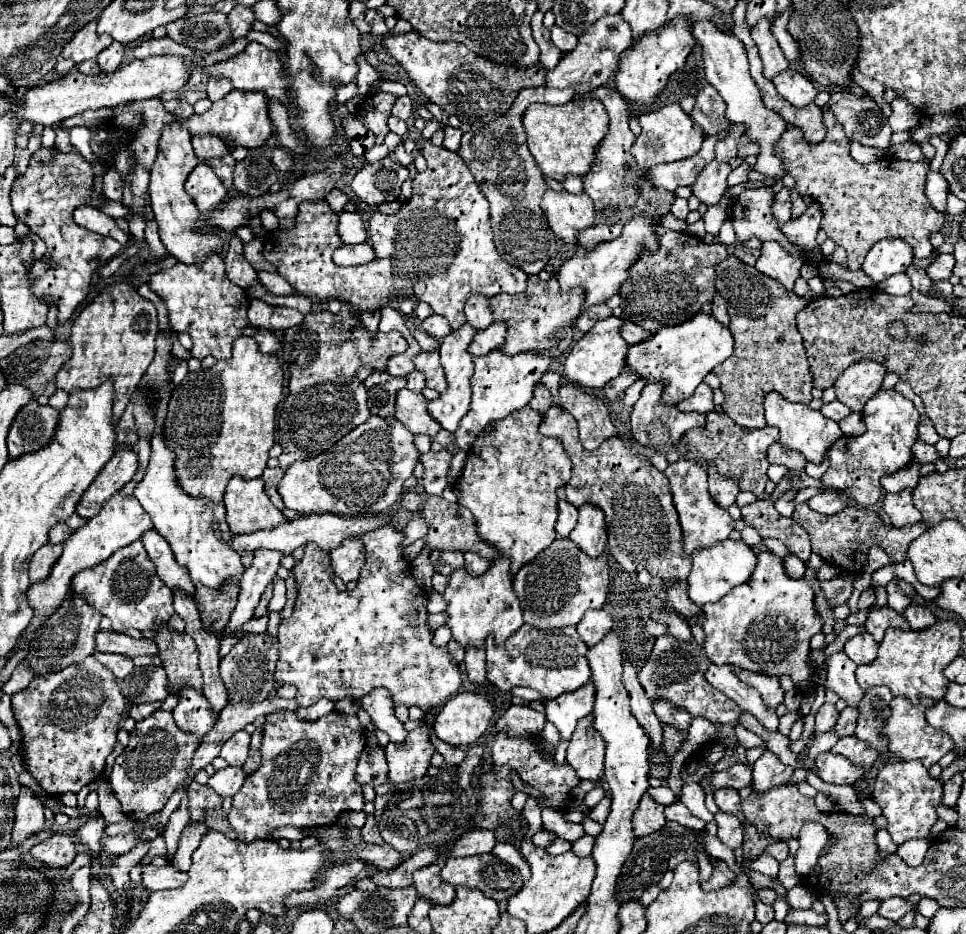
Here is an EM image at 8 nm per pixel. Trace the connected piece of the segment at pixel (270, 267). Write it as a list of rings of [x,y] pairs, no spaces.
[[[253,239],[251,243],[245,245],[245,259],[251,263],[251,267],[255,271],[275,273],[275,265],[273,263],[267,263],[263,259],[263,243],[261,243],[261,239]]]

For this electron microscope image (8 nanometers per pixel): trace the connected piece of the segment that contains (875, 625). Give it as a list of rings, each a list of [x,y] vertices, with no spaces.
[[[881,607],[881,609],[873,609],[867,617],[867,623],[865,623],[865,629],[873,635],[873,639],[877,643],[883,641],[883,635],[885,631],[893,627],[893,629],[901,629],[901,631],[907,631],[909,629],[909,623],[905,621],[903,615],[895,613],[891,607]]]

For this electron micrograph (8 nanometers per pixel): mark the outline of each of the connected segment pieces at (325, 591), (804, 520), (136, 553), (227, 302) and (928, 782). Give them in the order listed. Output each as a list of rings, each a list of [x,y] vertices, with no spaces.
[[[387,525],[385,529],[373,529],[373,531],[367,531],[363,535],[359,535],[359,541],[363,543],[365,547],[365,565],[359,573],[359,583],[357,583],[357,589],[353,591],[339,591],[331,579],[331,561],[329,561],[329,553],[325,553],[321,547],[315,547],[315,543],[307,543],[303,547],[303,559],[295,563],[293,567],[293,573],[295,573],[295,581],[297,581],[297,601],[295,601],[295,611],[293,615],[283,621],[279,625],[279,661],[277,661],[277,671],[275,671],[275,681],[279,685],[293,685],[297,687],[297,695],[295,695],[295,701],[299,707],[309,707],[313,703],[317,703],[319,699],[331,699],[331,701],[339,701],[343,697],[353,697],[353,699],[361,699],[365,695],[369,695],[375,687],[385,687],[391,697],[393,697],[393,705],[407,705],[407,707],[419,707],[423,713],[429,713],[431,709],[437,709],[441,707],[447,699],[453,697],[453,693],[459,689],[461,685],[461,671],[457,667],[457,663],[453,661],[453,657],[449,655],[447,647],[433,647],[431,645],[431,639],[433,639],[433,633],[427,629],[427,595],[421,595],[423,589],[415,583],[411,571],[409,571],[409,565],[407,565],[407,575],[405,575],[405,561],[403,561],[403,555],[401,555],[401,549],[399,549],[399,543],[403,541],[403,533],[397,531],[395,527]]]
[[[797,505],[795,513],[793,513],[793,521],[799,523],[809,539],[811,539],[811,549],[813,553],[821,555],[827,563],[833,563],[839,571],[843,573],[851,573],[851,575],[859,575],[867,569],[869,565],[869,551],[871,547],[879,545],[891,559],[891,565],[903,563],[905,561],[905,551],[907,545],[917,539],[921,533],[925,533],[925,525],[923,523],[915,523],[911,527],[891,527],[887,523],[883,523],[883,519],[867,509],[858,509],[856,507],[847,506],[836,515],[821,515],[813,509],[809,509],[807,505]]]
[[[135,541],[123,549],[117,549],[107,561],[77,573],[71,579],[71,593],[87,599],[91,607],[95,607],[101,615],[111,619],[111,629],[125,633],[127,629],[147,631],[155,627],[155,621],[161,619],[169,623],[173,617],[171,605],[171,589],[161,583],[161,577],[155,571],[153,561],[149,559],[141,541]]]
[[[211,255],[203,267],[177,263],[171,269],[153,273],[149,277],[151,289],[165,301],[169,311],[171,329],[175,333],[189,333],[193,339],[191,355],[203,359],[209,355],[216,360],[232,357],[232,342],[243,335],[247,321],[247,293],[225,277],[225,263],[221,255]]]
[[[895,761],[885,765],[871,791],[871,799],[883,809],[887,819],[887,831],[895,845],[905,843],[907,839],[921,839],[929,835],[929,829],[937,821],[937,807],[941,805],[941,779],[931,777],[927,767],[919,761]]]

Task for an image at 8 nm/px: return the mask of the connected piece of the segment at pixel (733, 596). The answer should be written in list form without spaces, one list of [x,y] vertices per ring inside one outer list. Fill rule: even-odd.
[[[771,551],[757,555],[757,567],[751,579],[731,589],[717,603],[703,607],[705,615],[705,653],[713,663],[737,665],[763,675],[789,675],[795,689],[811,691],[815,687],[809,665],[809,639],[821,631],[821,617],[813,607],[813,589],[807,581],[791,579],[783,571],[783,561]]]

